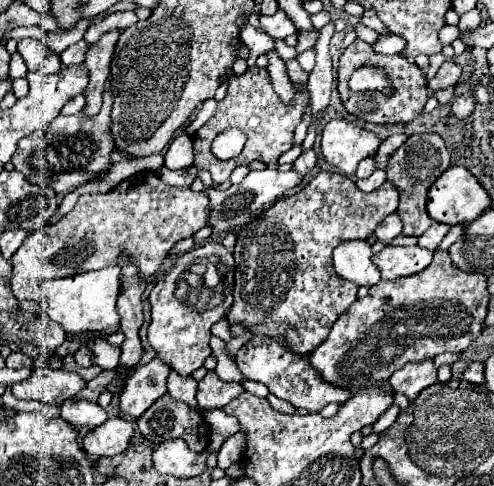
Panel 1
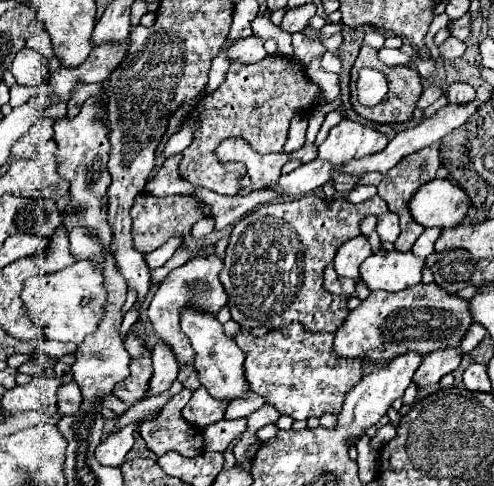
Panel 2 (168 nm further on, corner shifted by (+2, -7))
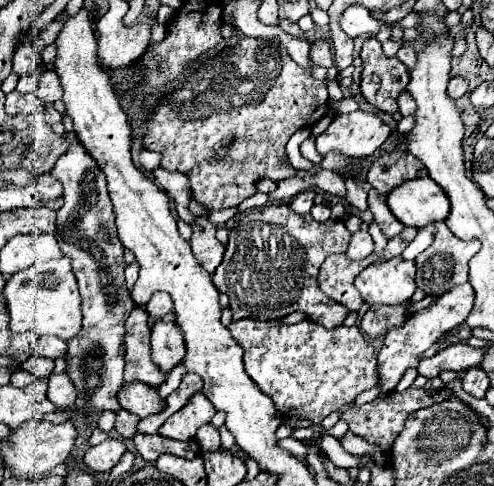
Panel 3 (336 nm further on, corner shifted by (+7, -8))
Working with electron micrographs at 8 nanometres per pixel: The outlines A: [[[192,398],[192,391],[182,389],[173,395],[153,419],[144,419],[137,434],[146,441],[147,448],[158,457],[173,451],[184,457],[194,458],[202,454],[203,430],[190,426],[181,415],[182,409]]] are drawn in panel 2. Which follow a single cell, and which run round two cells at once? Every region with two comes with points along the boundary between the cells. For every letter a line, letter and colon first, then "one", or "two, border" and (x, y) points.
A: one

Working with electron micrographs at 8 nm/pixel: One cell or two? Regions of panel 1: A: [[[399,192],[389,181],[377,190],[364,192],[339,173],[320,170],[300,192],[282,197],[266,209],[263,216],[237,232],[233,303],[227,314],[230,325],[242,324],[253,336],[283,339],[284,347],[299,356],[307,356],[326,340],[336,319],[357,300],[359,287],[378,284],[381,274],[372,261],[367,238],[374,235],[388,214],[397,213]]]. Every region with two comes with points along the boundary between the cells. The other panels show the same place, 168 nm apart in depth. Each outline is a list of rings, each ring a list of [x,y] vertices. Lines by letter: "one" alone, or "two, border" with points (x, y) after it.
A: two, border (366, 240), (356, 238), (342, 241), (332, 251), (333, 268), (342, 277), (359, 286)

